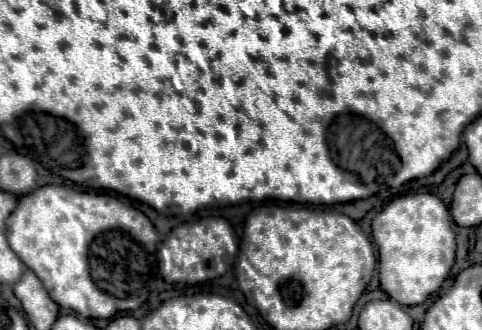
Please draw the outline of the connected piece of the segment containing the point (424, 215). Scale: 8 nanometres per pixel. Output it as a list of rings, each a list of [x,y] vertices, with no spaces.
[[[417,193],[393,199],[371,223],[373,239],[379,247],[379,279],[381,289],[401,305],[419,305],[433,295],[449,275],[455,261],[455,231],[451,229],[451,217],[445,203],[431,193]]]

